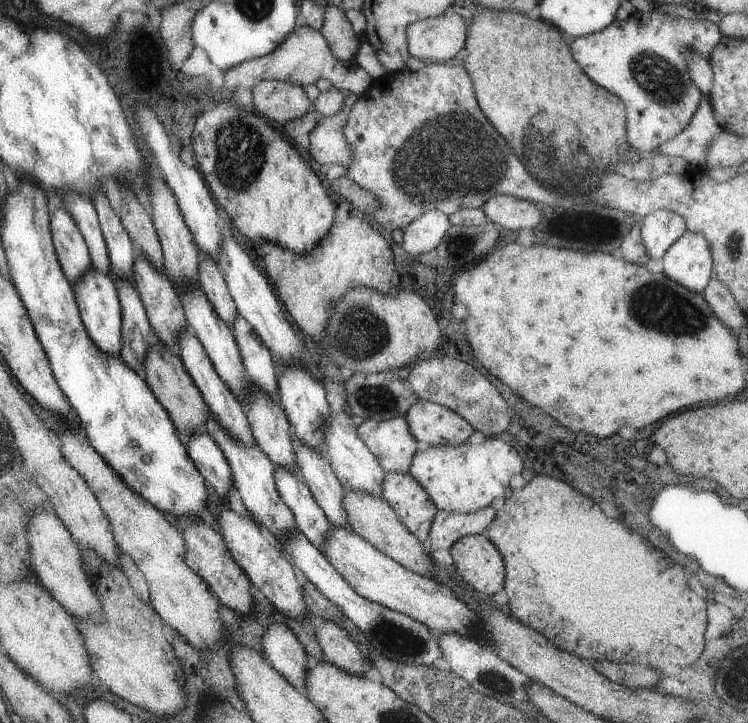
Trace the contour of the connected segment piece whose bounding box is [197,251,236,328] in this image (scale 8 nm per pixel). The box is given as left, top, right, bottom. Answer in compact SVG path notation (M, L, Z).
M200 251L198 256L198 286L211 303L215 314L231 328L236 318L236 306L224 278L212 258L203 255Z

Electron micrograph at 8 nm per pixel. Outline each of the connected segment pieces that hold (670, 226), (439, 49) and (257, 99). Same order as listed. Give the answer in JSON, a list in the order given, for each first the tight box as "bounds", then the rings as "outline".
[{"bounds":[640,209,686,260],"outline":[[[665,209],[654,210],[640,219],[642,245],[646,256],[651,260],[661,258],[686,230],[684,218]]]},{"bounds":[406,13,468,60],"outline":[[[453,13],[415,21],[406,29],[408,54],[419,60],[450,60],[464,46],[468,28],[463,17]]]},{"bounds":[252,80,309,125],"outline":[[[262,80],[252,86],[253,110],[270,123],[280,125],[307,113],[309,100],[303,87],[285,81]]]}]

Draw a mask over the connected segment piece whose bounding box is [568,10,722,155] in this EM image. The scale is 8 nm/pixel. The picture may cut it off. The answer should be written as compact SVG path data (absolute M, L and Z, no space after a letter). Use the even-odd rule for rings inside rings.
M651 10L636 11L625 20L613 19L605 28L593 34L570 40L568 47L573 60L582 68L586 77L622 102L627 116L627 142L635 154L646 155L655 152L662 142L679 134L689 124L701 102L703 94L690 79L686 69L686 55L692 52L698 57L708 58L721 37L716 19L709 15L701 14L696 19L685 19Z

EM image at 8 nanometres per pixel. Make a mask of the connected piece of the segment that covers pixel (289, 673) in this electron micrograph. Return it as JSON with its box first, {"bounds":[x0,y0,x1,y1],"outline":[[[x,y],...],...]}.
{"bounds":[261,622,305,690],"outline":[[[279,622],[271,623],[261,637],[261,654],[285,680],[297,690],[305,690],[305,655],[291,629]]]}

